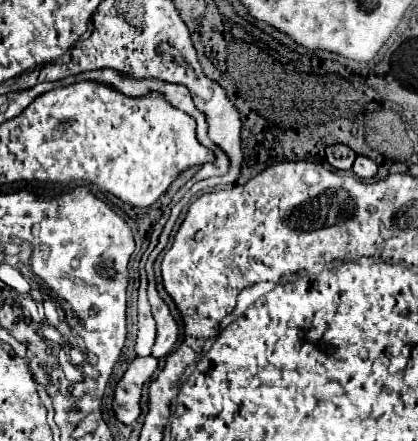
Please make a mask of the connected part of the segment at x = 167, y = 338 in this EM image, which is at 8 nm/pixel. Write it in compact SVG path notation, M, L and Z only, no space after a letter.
M148 295L148 301L152 307L152 317L156 321L156 343L152 347L152 355L160 359L172 351L178 339L178 325L160 295Z

